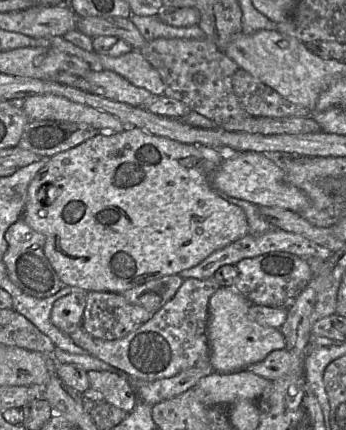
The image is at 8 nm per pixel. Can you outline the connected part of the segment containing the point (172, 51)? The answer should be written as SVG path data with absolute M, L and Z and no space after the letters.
M79 17L76 30L91 38L114 36L128 42L133 50L138 50L160 74L165 86L163 96L183 102L191 110L214 121L217 126L249 115L239 103L232 87L232 77L239 66L225 51L219 50L206 38L201 40L158 38L145 41L131 20L122 17Z

